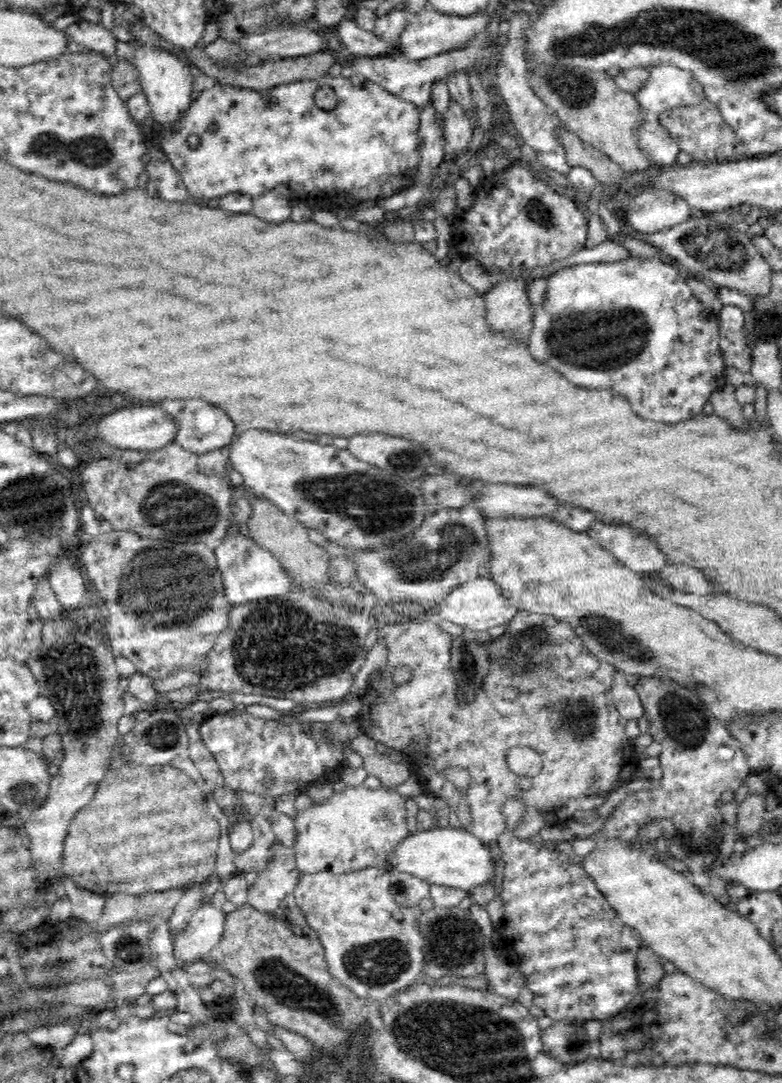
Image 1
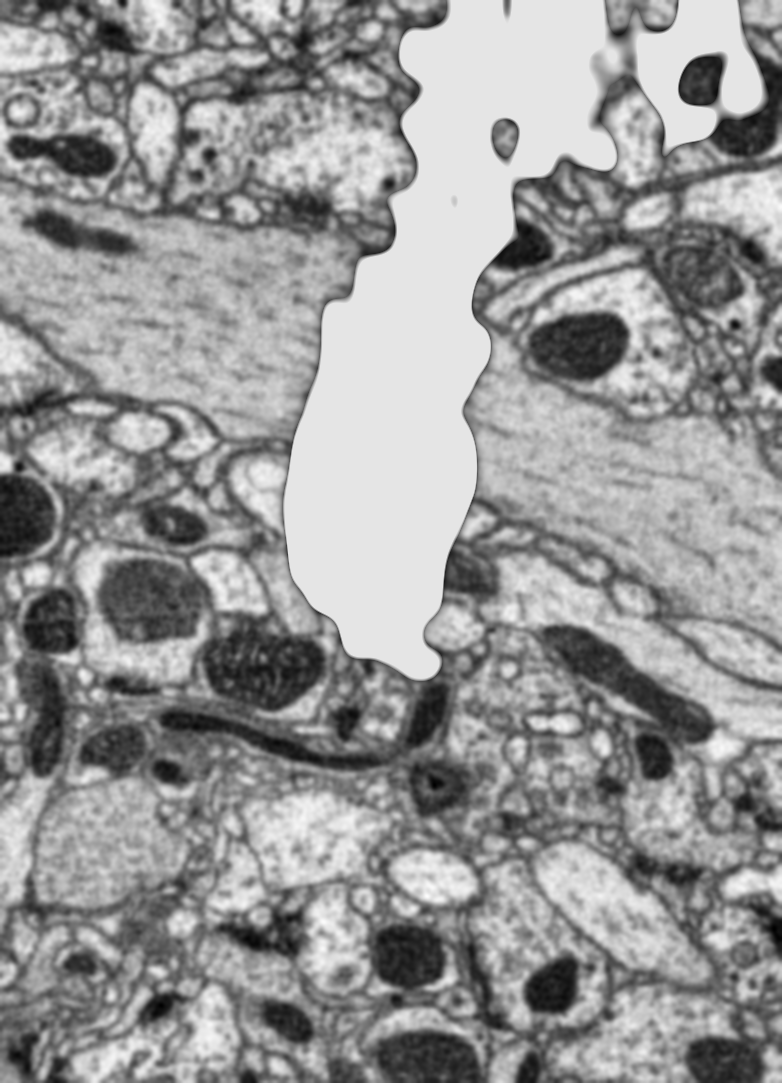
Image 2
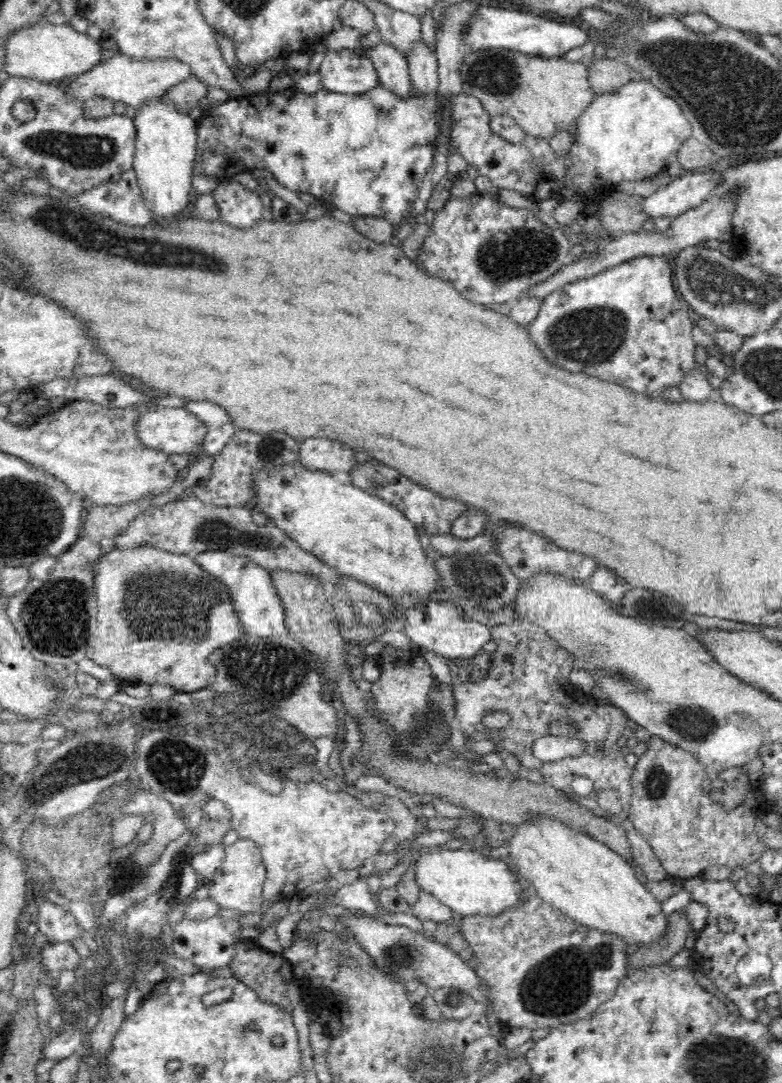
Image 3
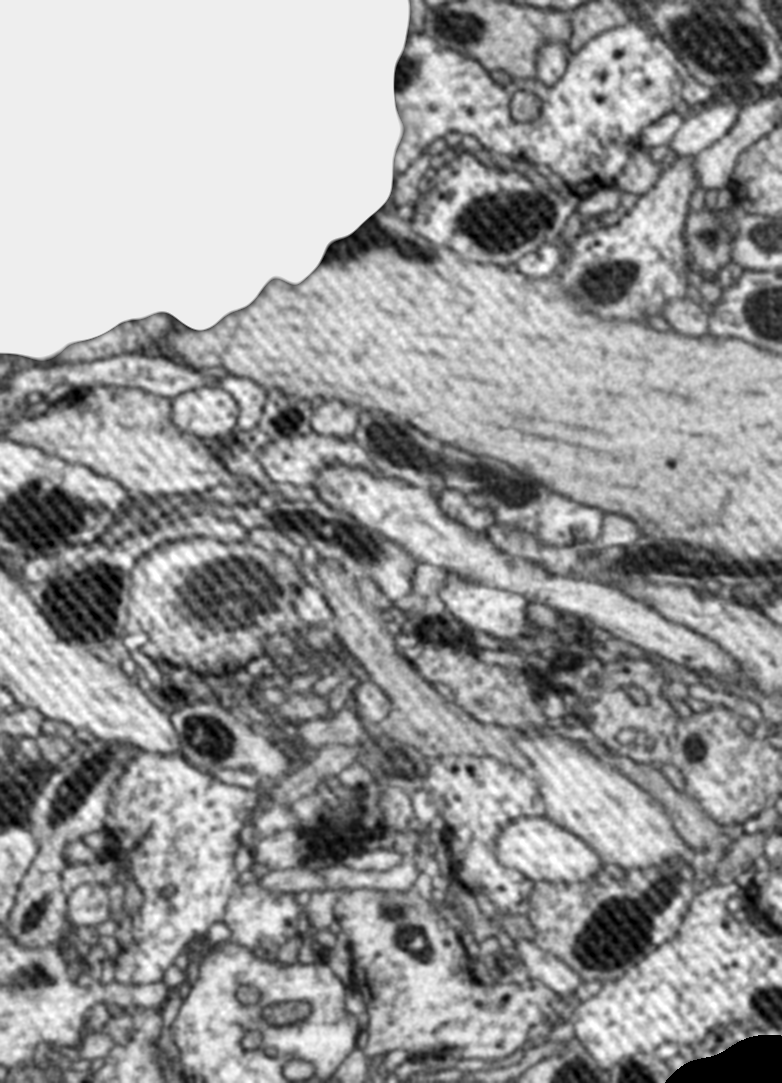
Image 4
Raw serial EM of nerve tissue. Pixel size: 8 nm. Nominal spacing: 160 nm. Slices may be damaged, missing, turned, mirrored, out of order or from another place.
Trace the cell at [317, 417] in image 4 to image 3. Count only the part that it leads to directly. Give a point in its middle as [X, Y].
[326, 455]

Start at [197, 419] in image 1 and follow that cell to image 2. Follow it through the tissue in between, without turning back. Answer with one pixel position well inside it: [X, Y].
[198, 438]

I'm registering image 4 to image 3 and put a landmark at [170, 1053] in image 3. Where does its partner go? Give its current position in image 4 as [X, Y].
[228, 1036]

